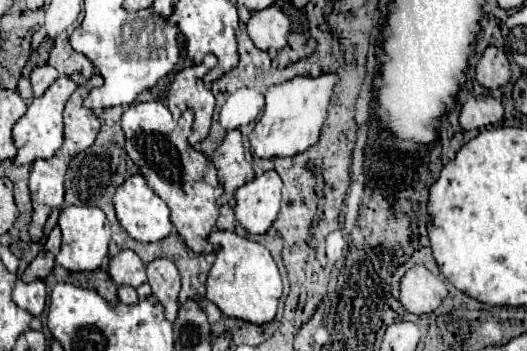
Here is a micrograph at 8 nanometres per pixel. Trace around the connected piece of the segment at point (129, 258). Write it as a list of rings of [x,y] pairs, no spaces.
[[[120,250],[116,256],[112,256],[108,272],[118,286],[128,284],[138,288],[142,282],[146,282],[146,264],[132,250]]]

